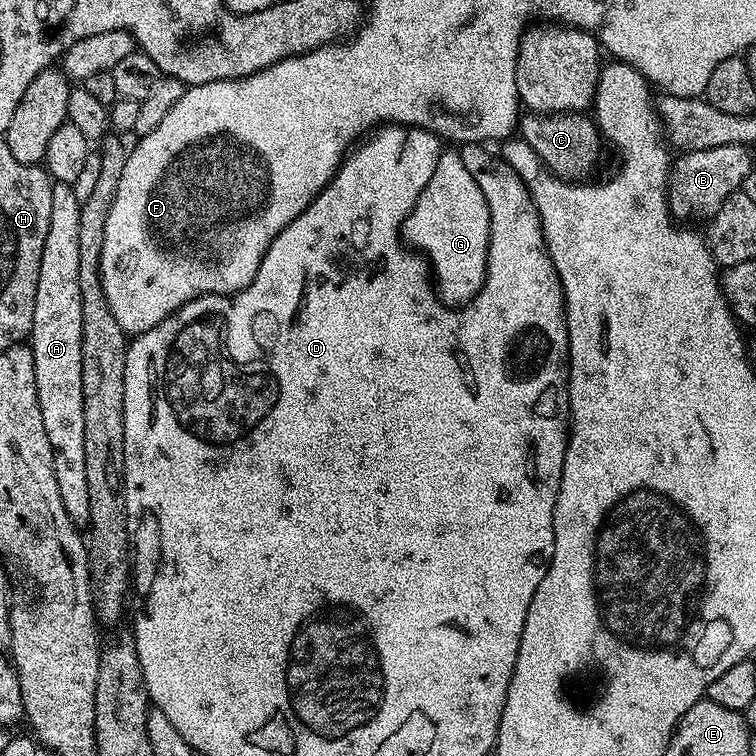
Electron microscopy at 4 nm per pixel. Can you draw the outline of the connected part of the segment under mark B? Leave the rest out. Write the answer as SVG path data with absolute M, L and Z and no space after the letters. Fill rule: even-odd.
M731 144L730 146L713 146L711 150L694 150L675 157L670 169L670 179L668 181L668 210L673 217L680 222L688 222L691 216L704 216L711 218L722 210L722 202L730 198L736 192L741 191L744 179L754 171L752 156L749 145Z

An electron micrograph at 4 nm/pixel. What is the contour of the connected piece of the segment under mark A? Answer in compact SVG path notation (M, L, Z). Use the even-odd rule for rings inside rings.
M53 183L50 194L50 230L46 230L46 246L42 246L42 266L38 274L38 294L34 294L34 322L30 333L30 347L34 354L34 378L38 386L38 406L42 406L42 426L46 426L46 438L50 438L50 450L54 454L54 478L58 478L58 494L62 494L62 506L70 514L73 524L87 525L90 521L90 493L86 490L86 414L82 410L82 294L78 282L78 218L82 201L74 194L71 184Z

